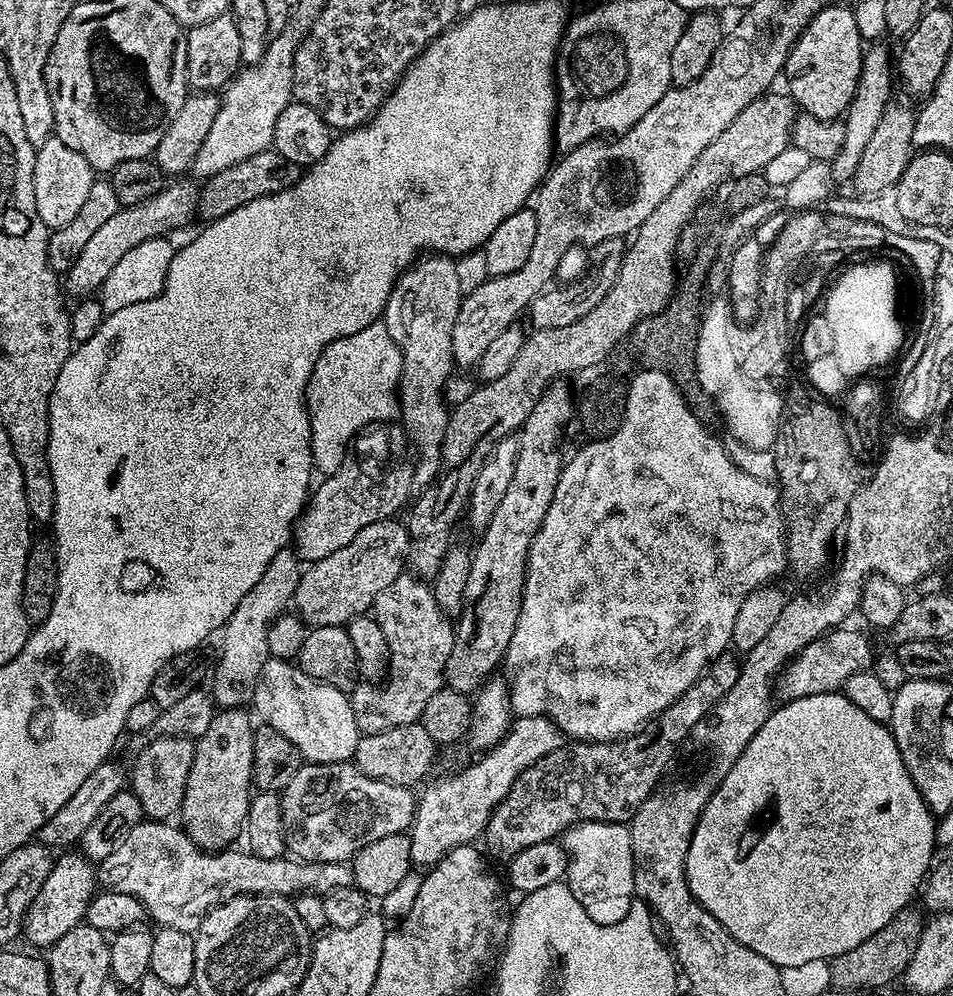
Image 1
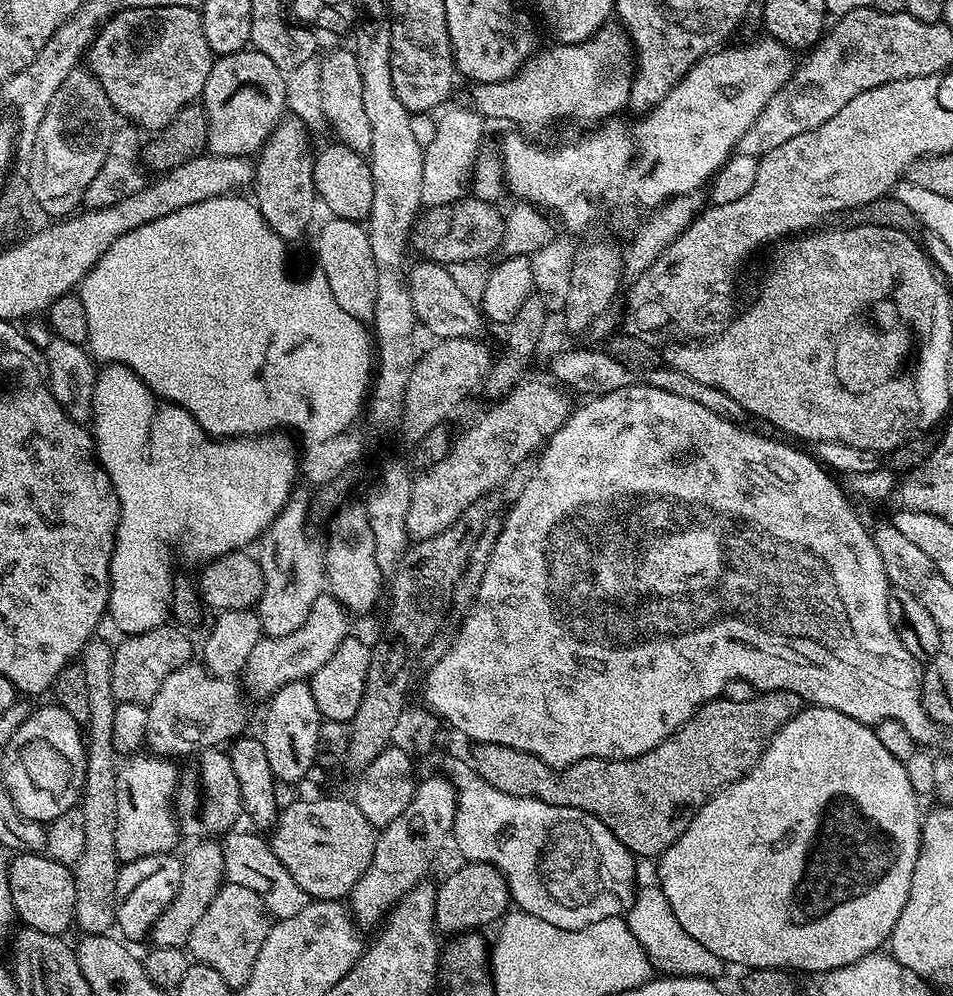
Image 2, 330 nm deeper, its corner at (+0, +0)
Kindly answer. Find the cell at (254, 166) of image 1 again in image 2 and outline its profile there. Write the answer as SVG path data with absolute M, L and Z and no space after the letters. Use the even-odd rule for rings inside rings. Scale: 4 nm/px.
M471 194L449 204L425 207L416 217L416 223L412 227L411 247L416 247L425 261L445 266L480 260L483 256L490 255L495 248L497 251L504 242L505 213L499 212L496 207L495 203L480 200Z

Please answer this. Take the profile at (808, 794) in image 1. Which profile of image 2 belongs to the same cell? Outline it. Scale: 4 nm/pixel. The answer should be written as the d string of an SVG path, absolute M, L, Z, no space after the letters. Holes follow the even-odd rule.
M815 706L805 707L803 710L791 716L783 726L772 735L772 740L768 743L760 761L738 782L734 782L728 788L723 788L715 796L704 803L698 810L698 814L690 822L690 826L680 837L659 857L660 863L660 879L658 885L664 892L666 899L670 902L670 907L674 910L674 915L678 922L682 924L686 933L690 934L695 941L706 946L707 950L716 954L718 958L724 960L725 965L741 964L742 969L760 969L760 968L779 968L785 970L795 970L800 972L817 972L823 974L832 972L835 968L842 966L850 966L854 962L858 962L864 956L871 956L872 953L881 951L889 943L894 926L898 922L898 914L902 914L902 910L906 906L906 898L910 898L910 886L914 878L914 866L918 862L918 854L920 853L920 825L922 823L922 811L920 812L920 800L916 797L916 788L912 785L912 776L907 772L905 761L894 758L894 754L890 754L882 746L882 742L878 742L875 727L858 722L854 718L850 718L846 714L842 714L833 708L818 708Z

